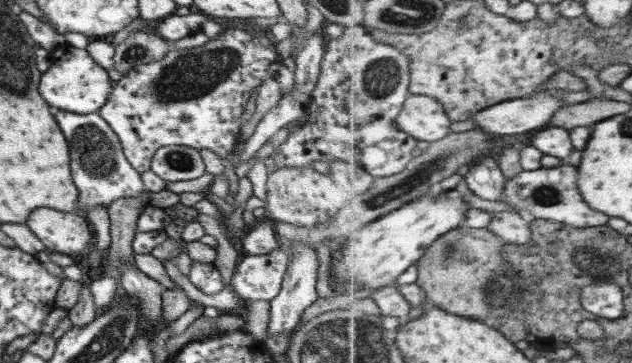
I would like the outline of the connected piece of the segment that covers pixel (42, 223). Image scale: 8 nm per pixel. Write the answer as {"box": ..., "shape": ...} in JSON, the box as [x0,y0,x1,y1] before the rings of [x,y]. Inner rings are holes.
{"box":[26,209,94,256],"shape":[[[34,209],[28,215],[26,227],[45,245],[46,251],[66,256],[84,251],[94,240],[91,225],[83,214]]]}

